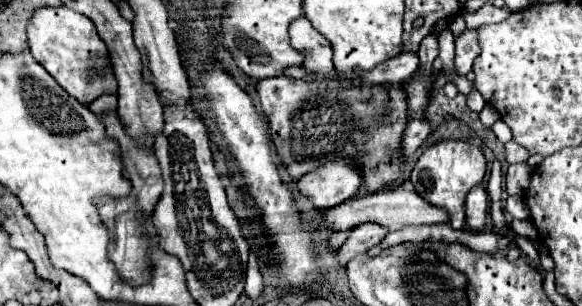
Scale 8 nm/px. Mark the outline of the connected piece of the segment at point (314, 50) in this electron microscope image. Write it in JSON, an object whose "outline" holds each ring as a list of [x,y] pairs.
{"outline":[[[305,16],[291,22],[289,38],[291,38],[291,46],[301,54],[305,54],[303,66],[311,72],[305,80],[307,82],[327,80],[329,78],[327,74],[333,70],[333,60],[331,60],[333,50],[329,40],[323,34],[319,34]]]}

